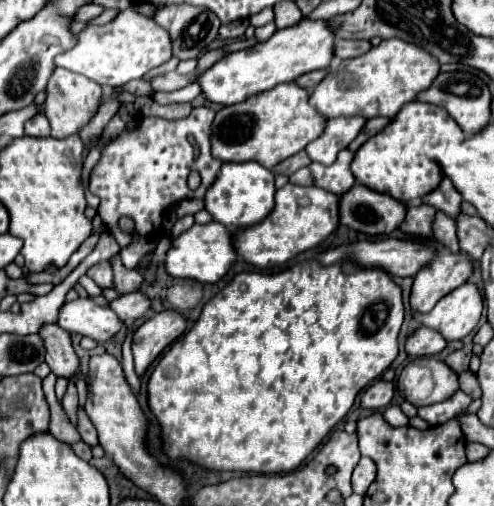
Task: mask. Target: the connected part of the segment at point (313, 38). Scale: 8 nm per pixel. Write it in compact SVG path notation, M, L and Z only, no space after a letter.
M302 19L298 25L276 31L268 39L268 53L232 55L232 59L234 59L232 63L222 63L222 71L220 63L216 63L214 71L206 71L198 79L206 99L220 105L232 105L244 101L254 93L268 91L278 83L296 81L296 77L304 73L316 69L328 69L334 59L334 27L330 27L322 19Z

